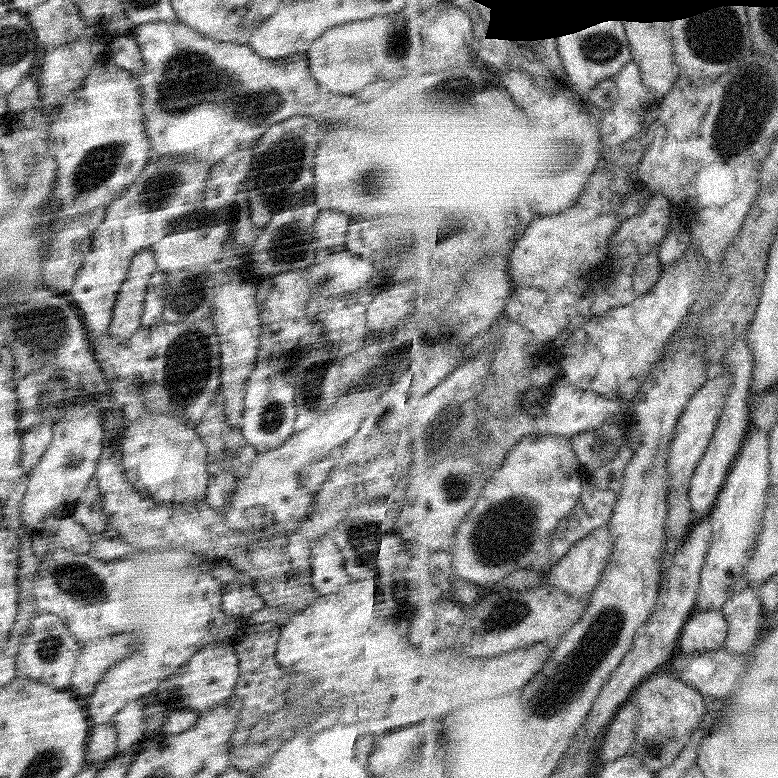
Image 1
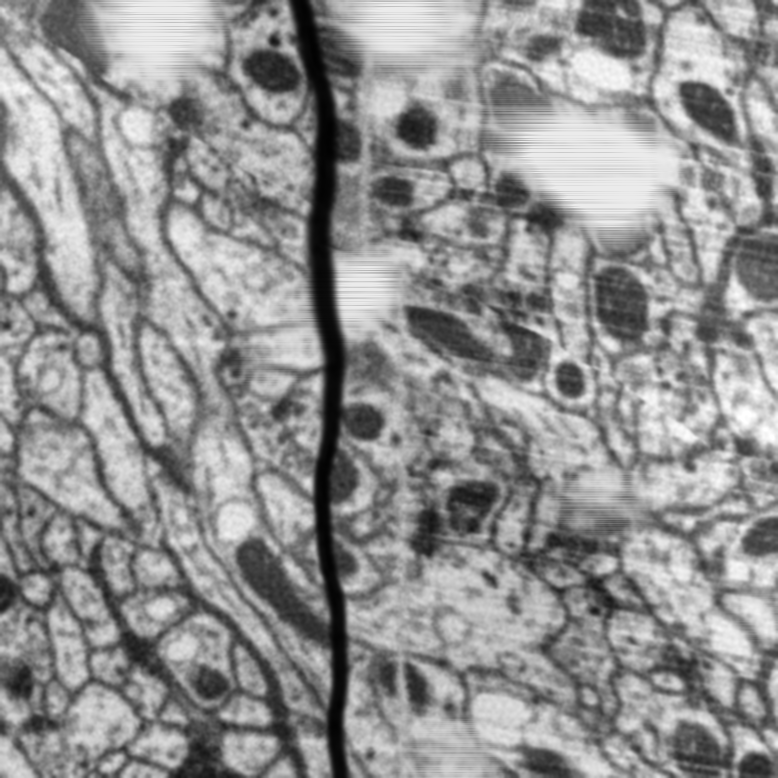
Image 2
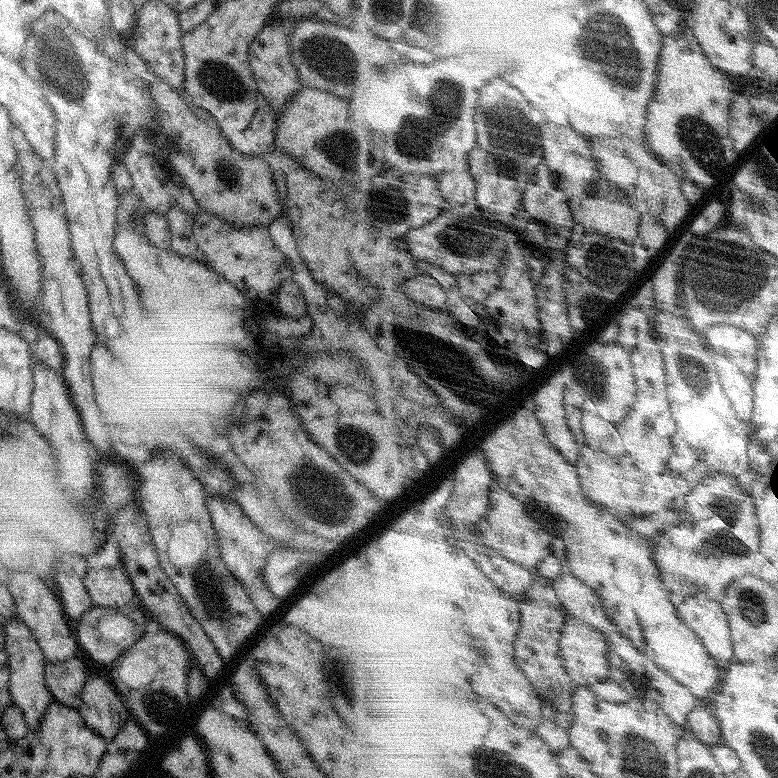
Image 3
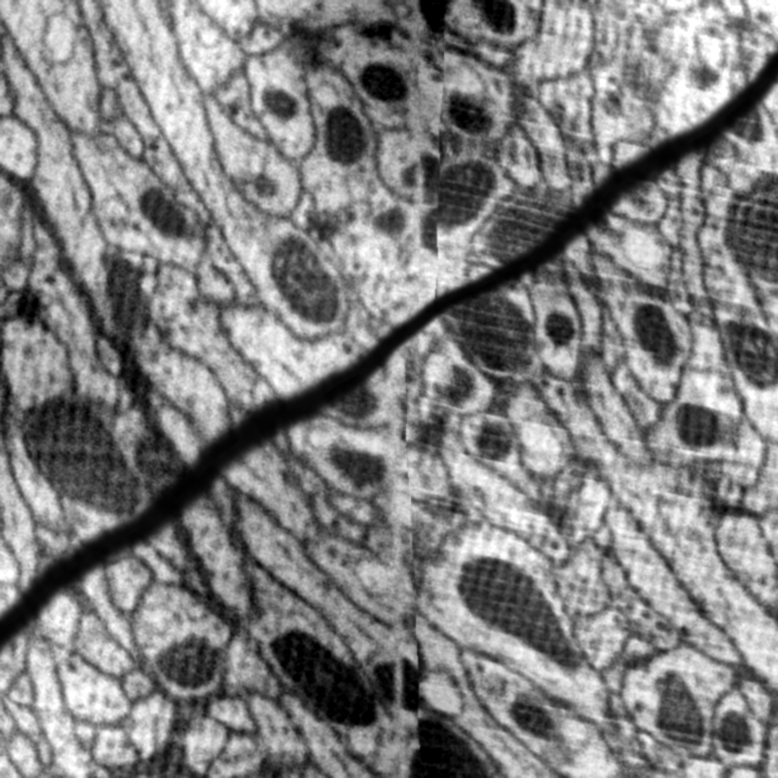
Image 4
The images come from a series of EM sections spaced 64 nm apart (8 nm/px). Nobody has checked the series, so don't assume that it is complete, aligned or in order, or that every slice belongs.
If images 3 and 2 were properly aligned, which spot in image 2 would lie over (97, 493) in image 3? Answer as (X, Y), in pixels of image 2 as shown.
(148, 480)

